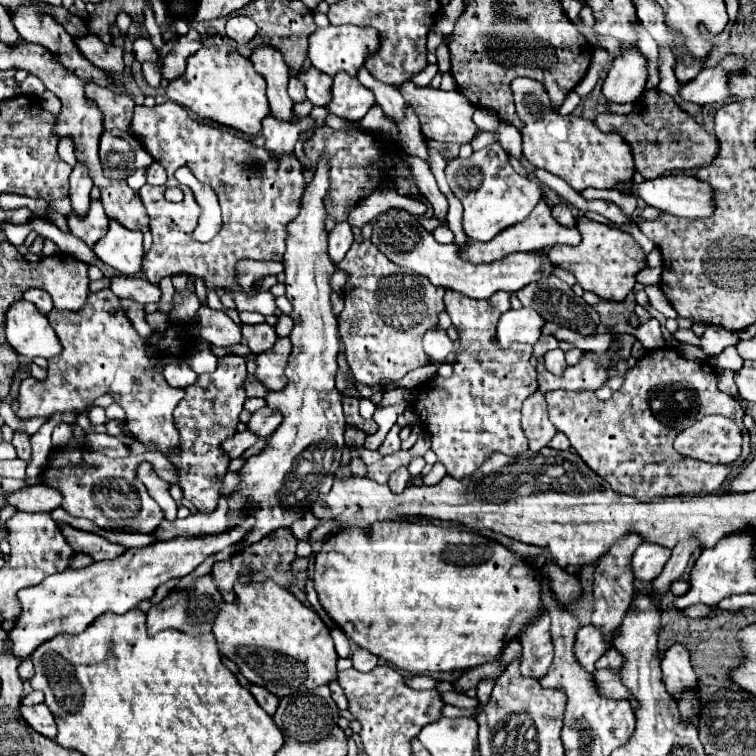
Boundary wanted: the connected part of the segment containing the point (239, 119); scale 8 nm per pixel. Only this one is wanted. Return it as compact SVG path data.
M203 46L187 59L185 73L169 81L165 93L171 101L189 107L199 117L235 127L245 135L257 135L263 117L269 115L265 79L253 69L253 63L247 57L228 47Z

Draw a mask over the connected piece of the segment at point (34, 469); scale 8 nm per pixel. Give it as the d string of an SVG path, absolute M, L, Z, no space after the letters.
M53 413L49 417L49 421L31 437L31 447L33 447L33 457L31 463L27 465L27 475L25 481L33 481L41 475L45 463L47 463L47 455L51 451L51 433L53 427L57 423L75 423L75 413Z

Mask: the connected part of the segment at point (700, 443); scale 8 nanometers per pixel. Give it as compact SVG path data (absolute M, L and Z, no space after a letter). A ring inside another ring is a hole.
M709 415L697 421L693 427L683 429L675 439L675 449L685 457L695 457L711 463L731 463L741 455L741 431L731 419L723 415Z

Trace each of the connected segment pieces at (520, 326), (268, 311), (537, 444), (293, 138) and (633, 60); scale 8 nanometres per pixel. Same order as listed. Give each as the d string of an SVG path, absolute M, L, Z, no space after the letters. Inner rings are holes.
M521 307L519 311L509 309L499 317L493 345L501 349L509 349L513 343L533 345L541 335L543 323L545 319L541 319L539 313L533 309L525 309L525 307Z
M233 289L233 291L235 291L235 307L237 307L237 311L257 311L261 315L273 315L277 311L275 295L269 293L269 291L261 291L255 297L245 297L239 289Z
M535 391L533 395L529 395L525 399L521 425L523 425L525 433L527 433L529 449L533 453L537 453L543 447L547 447L547 443L557 433L557 429L553 427L553 423L547 417L547 405L545 405L545 397L543 397L541 391Z
M273 115L265 117L263 121L263 137L265 137L265 147L273 153L275 159L284 153L293 151L295 143L299 141L299 133L312 129L315 126L310 116L304 117L297 124L285 121L277 121Z
M619 53L607 71L601 93L609 103L637 101L647 81L647 59L641 53Z

